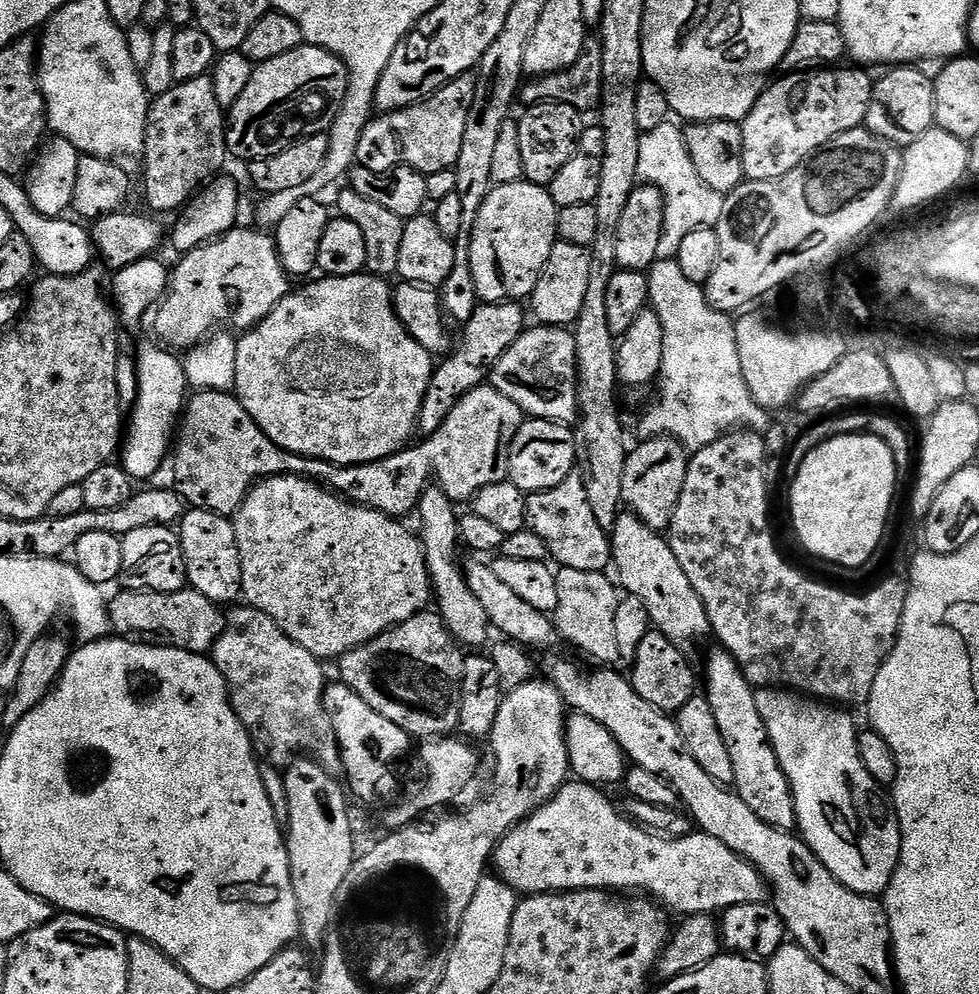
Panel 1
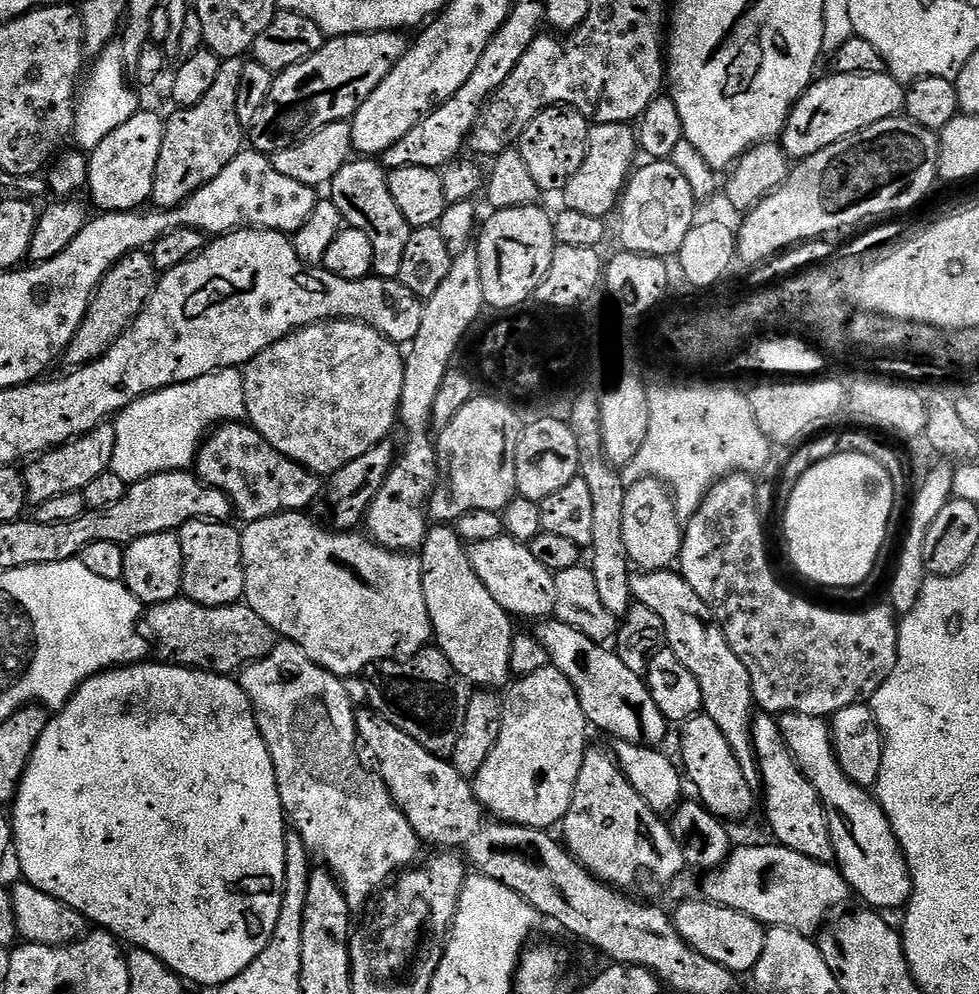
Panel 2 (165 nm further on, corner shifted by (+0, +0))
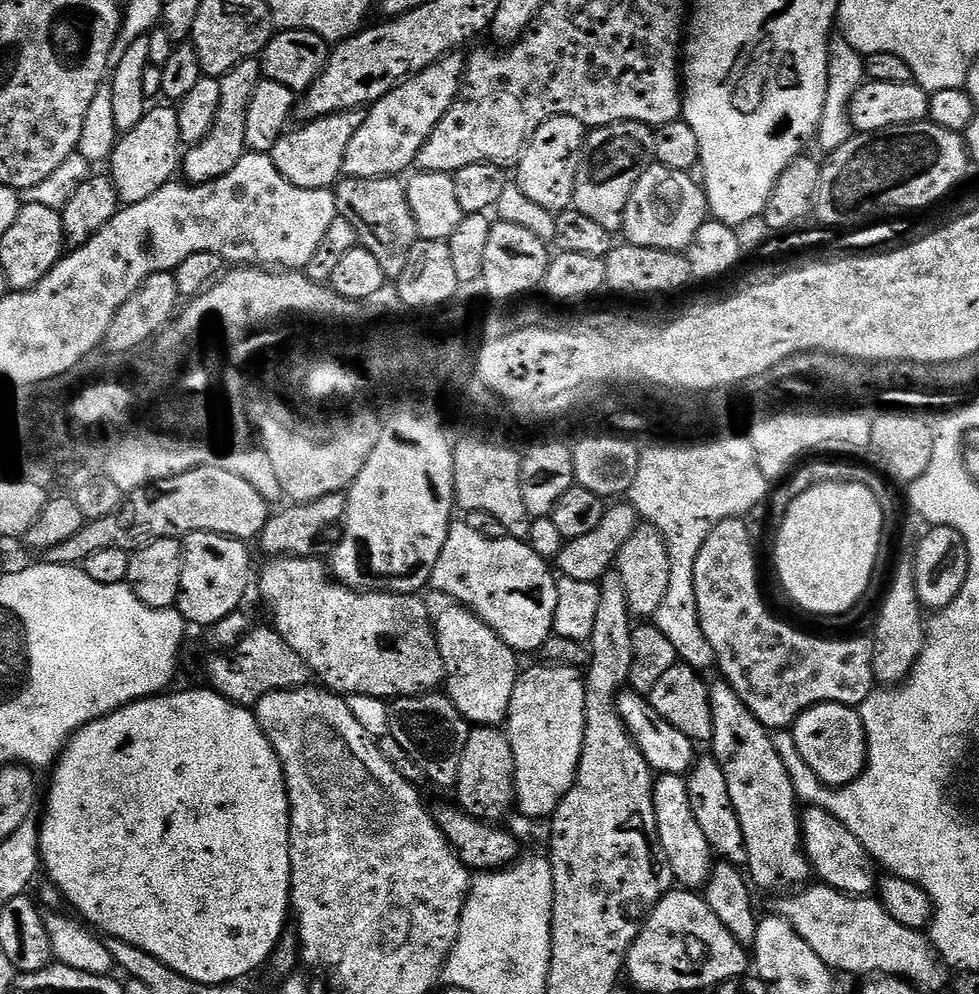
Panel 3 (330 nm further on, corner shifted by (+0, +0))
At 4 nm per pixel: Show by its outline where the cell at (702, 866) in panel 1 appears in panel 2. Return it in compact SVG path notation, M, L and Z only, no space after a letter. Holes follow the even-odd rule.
M775 842L756 844L753 848L737 847L721 868L707 873L703 880L703 899L738 910L759 924L793 928L807 937L819 933L829 919L828 911L842 907L850 897L839 867L819 864Z

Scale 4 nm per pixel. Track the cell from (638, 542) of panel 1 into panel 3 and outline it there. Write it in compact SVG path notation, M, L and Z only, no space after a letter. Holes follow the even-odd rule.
M720 678L717 681L717 684L713 683L708 690L710 710L714 718L710 754L716 759L718 766L722 766L722 774L726 774L726 790L730 790L734 814L738 814L738 823L742 825L742 838L746 838L747 875L757 889L765 888L768 892L799 889L813 879L814 873L812 863L804 852L804 838L800 835L802 808L798 803L792 779L774 746L772 732L764 728L758 718L754 718L746 702L742 702L740 695L728 685L727 680Z

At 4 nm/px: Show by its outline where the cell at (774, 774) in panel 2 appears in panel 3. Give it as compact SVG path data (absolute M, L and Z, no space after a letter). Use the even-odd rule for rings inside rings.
M808 806L800 817L800 835L804 838L804 852L812 863L812 871L829 888L836 888L848 896L871 897L878 888L878 865L872 855L825 808Z

